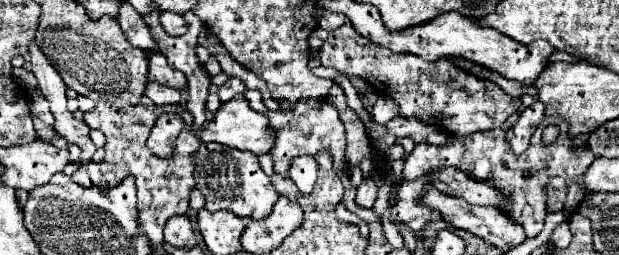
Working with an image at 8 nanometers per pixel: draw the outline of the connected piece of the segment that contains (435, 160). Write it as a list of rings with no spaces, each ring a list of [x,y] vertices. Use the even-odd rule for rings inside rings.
[[[559,117],[557,125],[561,129],[561,135],[553,145],[543,145],[541,143],[541,131],[545,129],[547,123],[541,123],[535,135],[531,137],[531,145],[527,147],[525,153],[515,155],[507,143],[507,127],[509,121],[505,121],[501,127],[473,133],[467,137],[449,137],[445,145],[431,145],[429,141],[415,143],[415,149],[404,162],[403,176],[408,176],[408,180],[414,180],[421,176],[426,176],[429,171],[439,171],[447,167],[455,167],[465,171],[471,179],[477,181],[489,181],[495,189],[503,191],[505,197],[511,197],[505,205],[501,205],[501,211],[507,213],[513,221],[517,221],[527,237],[535,237],[543,231],[545,225],[545,215],[547,215],[547,195],[545,187],[549,183],[549,173],[553,169],[555,175],[567,175],[567,177],[579,177],[585,173],[585,169],[593,163],[593,151],[587,145],[589,135],[577,135],[569,137],[567,133],[567,121]]]

